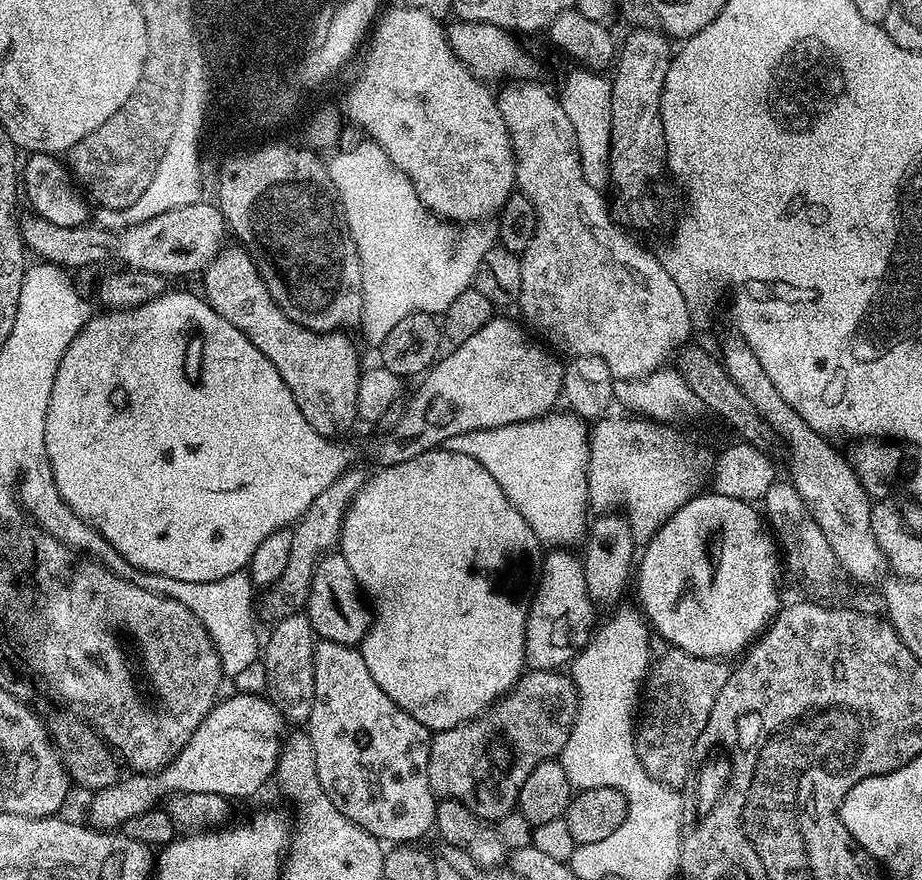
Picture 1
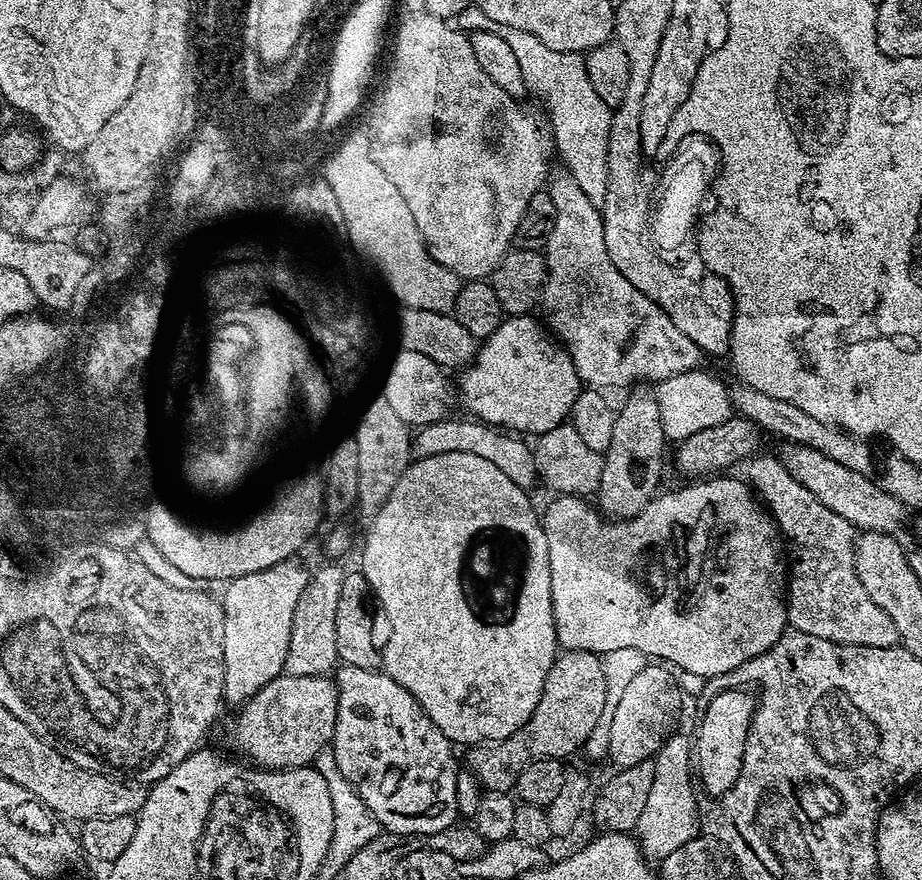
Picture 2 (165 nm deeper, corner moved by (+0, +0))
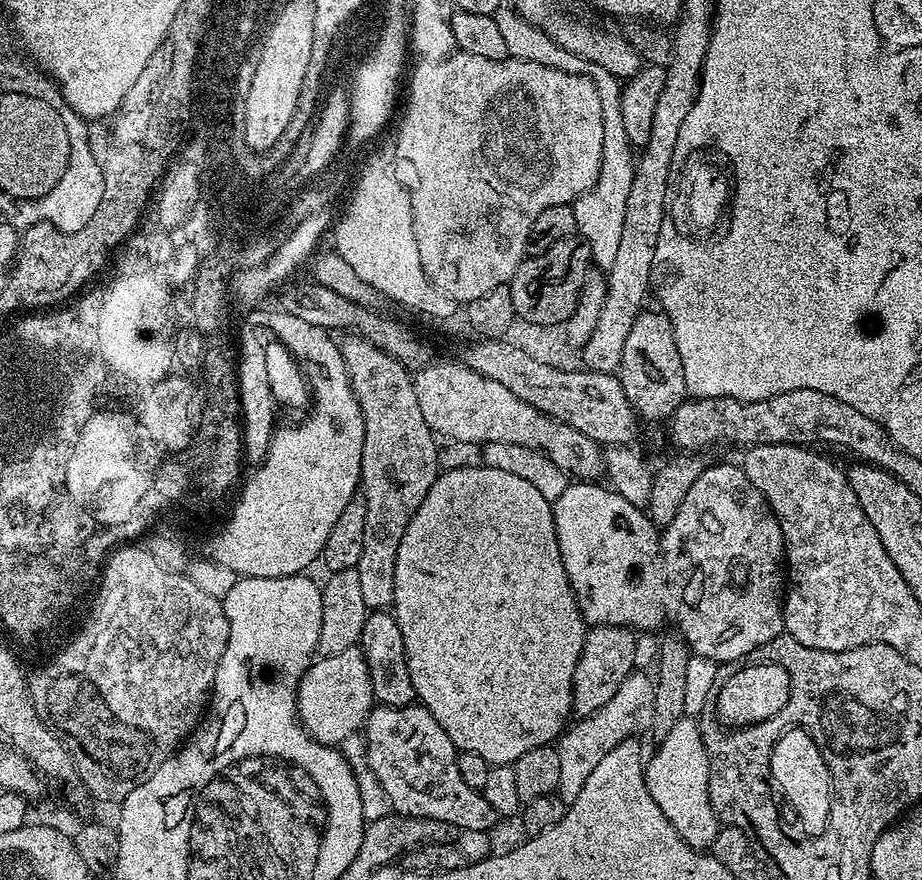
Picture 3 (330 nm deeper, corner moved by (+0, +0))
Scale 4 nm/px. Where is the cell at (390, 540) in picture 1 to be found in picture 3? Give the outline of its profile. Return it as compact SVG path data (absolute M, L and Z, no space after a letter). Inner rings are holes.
M483 466L452 467L456 468L439 473L398 542L390 608L398 622L398 630L402 630L402 646L406 646L406 666L410 670L410 682L414 682L416 700L426 710L430 710L430 714L434 714L438 726L446 730L450 742L454 742L457 750L482 754L482 758L486 758L486 762L493 766L513 765L518 758L522 758L522 754L526 754L526 750L551 745L565 731L569 723L568 716L573 715L572 683L578 658L582 654L586 625L562 566L552 513L553 501L542 498L542 493L535 486L530 486L530 482L518 478L518 474Z

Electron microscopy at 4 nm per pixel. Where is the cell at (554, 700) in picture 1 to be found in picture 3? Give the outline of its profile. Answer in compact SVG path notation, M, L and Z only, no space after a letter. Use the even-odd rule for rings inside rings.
M598 624L589 627L584 634L582 654L574 670L572 683L572 710L577 717L592 716L618 691L618 686L635 669L634 650L637 633L631 628Z

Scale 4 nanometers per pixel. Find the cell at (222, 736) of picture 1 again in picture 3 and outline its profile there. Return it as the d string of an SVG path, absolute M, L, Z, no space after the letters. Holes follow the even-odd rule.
M358 646L342 650L342 654L313 659L296 691L296 715L300 717L304 731L318 743L329 746L352 740L363 729L373 707L370 670L364 652Z

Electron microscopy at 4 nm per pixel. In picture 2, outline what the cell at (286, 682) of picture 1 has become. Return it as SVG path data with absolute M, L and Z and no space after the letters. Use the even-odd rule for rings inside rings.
M330 562L325 568L313 571L308 577L306 590L298 600L294 612L294 626L290 632L290 650L286 652L284 672L290 676L328 676L337 667L338 633L334 630L334 620L338 602L342 595L342 584L346 575L339 563Z

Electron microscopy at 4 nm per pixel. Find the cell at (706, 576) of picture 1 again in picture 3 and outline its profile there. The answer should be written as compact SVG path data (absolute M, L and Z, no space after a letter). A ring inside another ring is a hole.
M713 463L690 486L690 494L678 506L678 514L674 514L671 525L663 531L653 524L646 515L645 509L636 508L626 498L622 498L611 487L600 482L572 482L566 490L554 501L552 505L554 514L554 526L558 534L558 550L562 554L562 566L566 570L566 578L574 590L574 598L578 610L582 614L585 625L595 626L622 626L631 628L637 633L655 633L658 628L669 620L673 624L678 635L687 642L689 649L694 650L695 655L705 656L715 661L740 660L743 656L751 654L755 648L763 649L772 639L778 635L778 626L784 622L784 598L786 588L786 572L782 565L785 563L784 535L780 529L780 523L776 520L772 507L764 500L764 495L756 489L754 482L746 478L743 467L732 464Z

